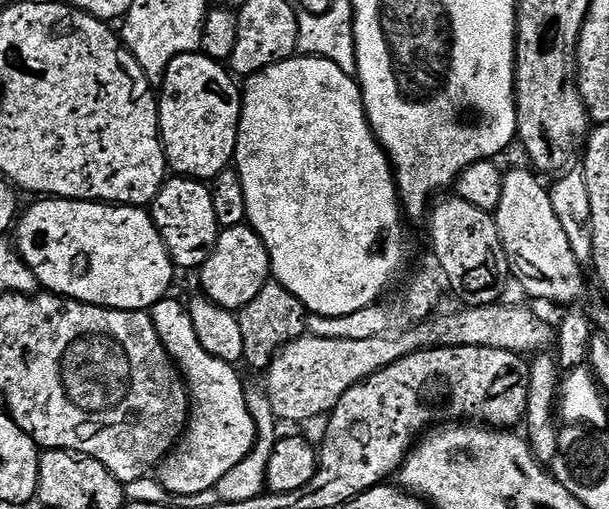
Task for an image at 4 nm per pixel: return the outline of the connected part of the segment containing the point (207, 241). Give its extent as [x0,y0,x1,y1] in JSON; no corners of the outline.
[153,178,219,270]

